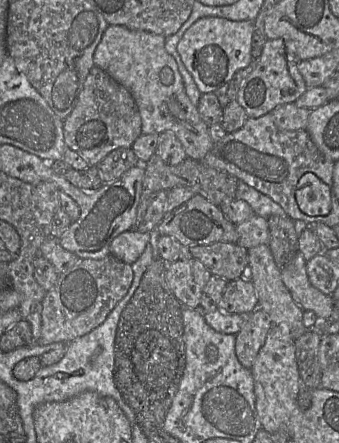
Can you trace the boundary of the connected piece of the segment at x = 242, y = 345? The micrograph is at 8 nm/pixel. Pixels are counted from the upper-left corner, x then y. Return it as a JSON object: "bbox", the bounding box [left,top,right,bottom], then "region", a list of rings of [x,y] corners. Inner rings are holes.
{"bbox":[235,308,272,368],"region":[[[260,308],[245,316],[242,328],[235,335],[235,355],[244,368],[251,368],[272,326]]]}

